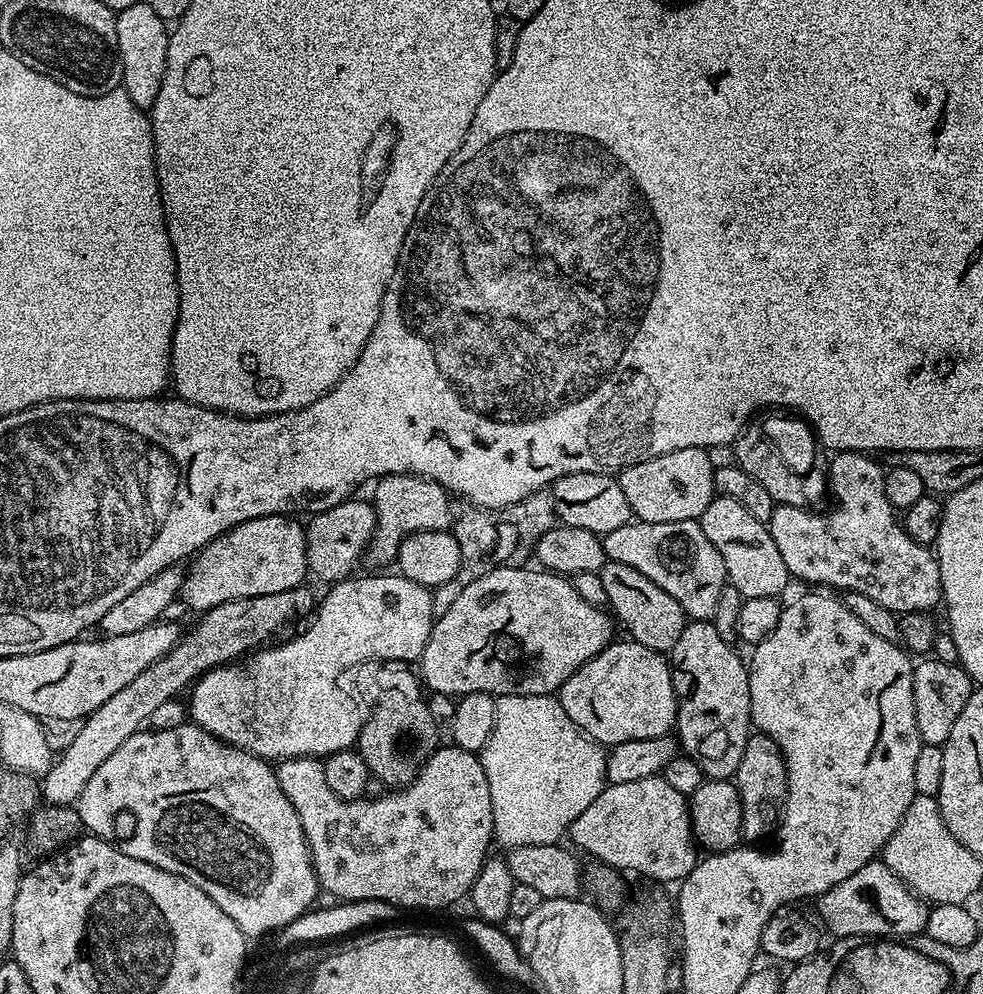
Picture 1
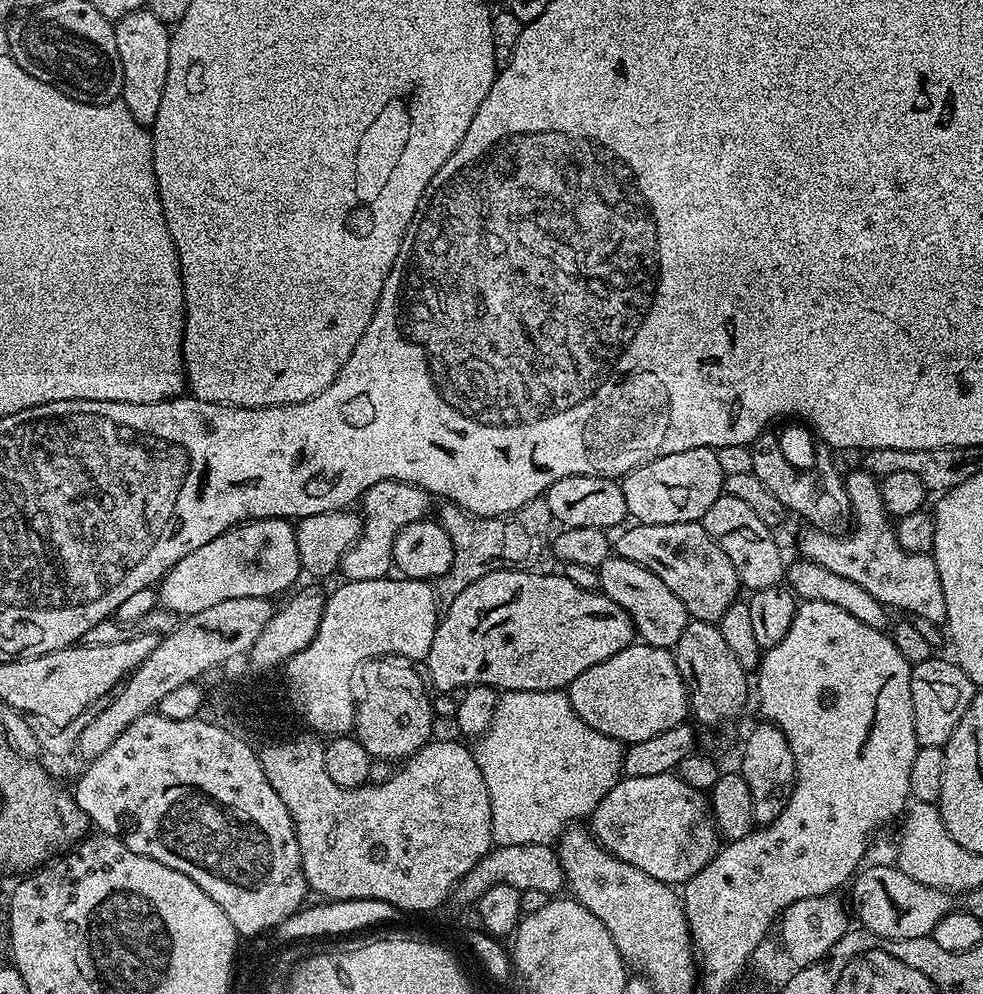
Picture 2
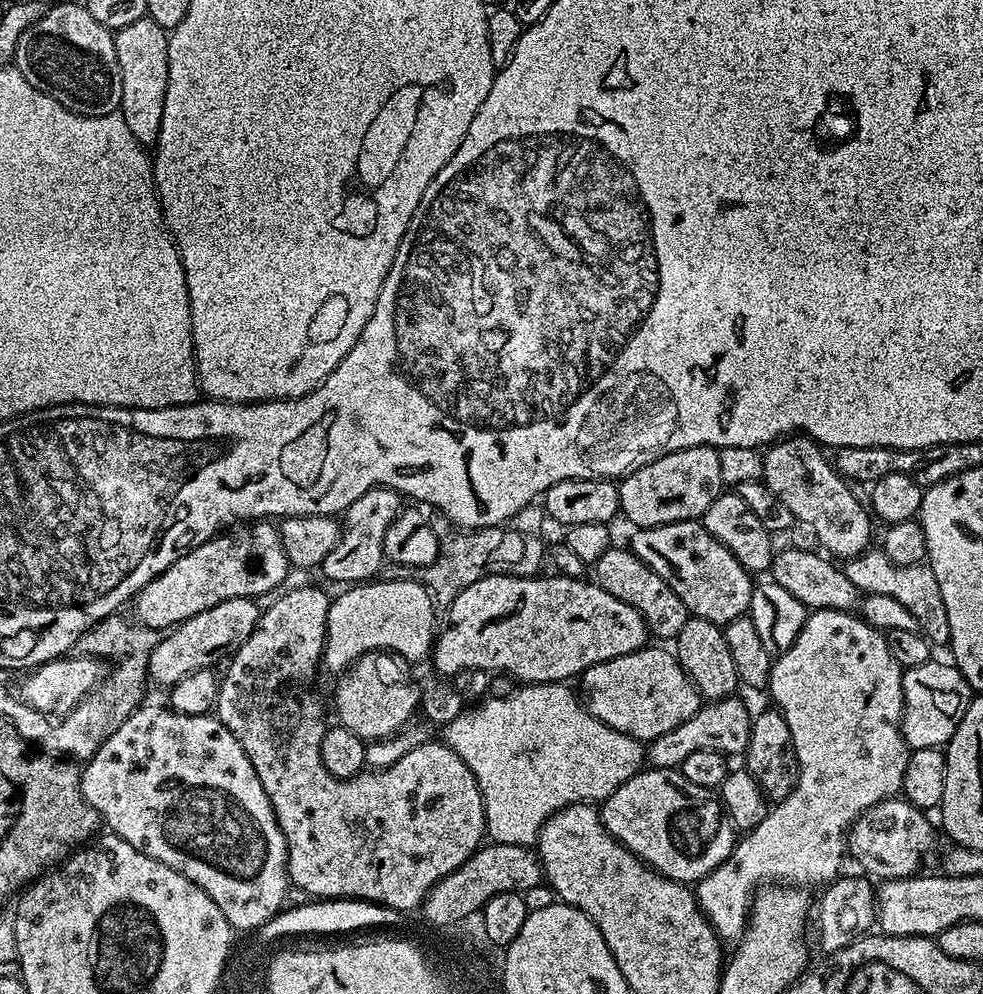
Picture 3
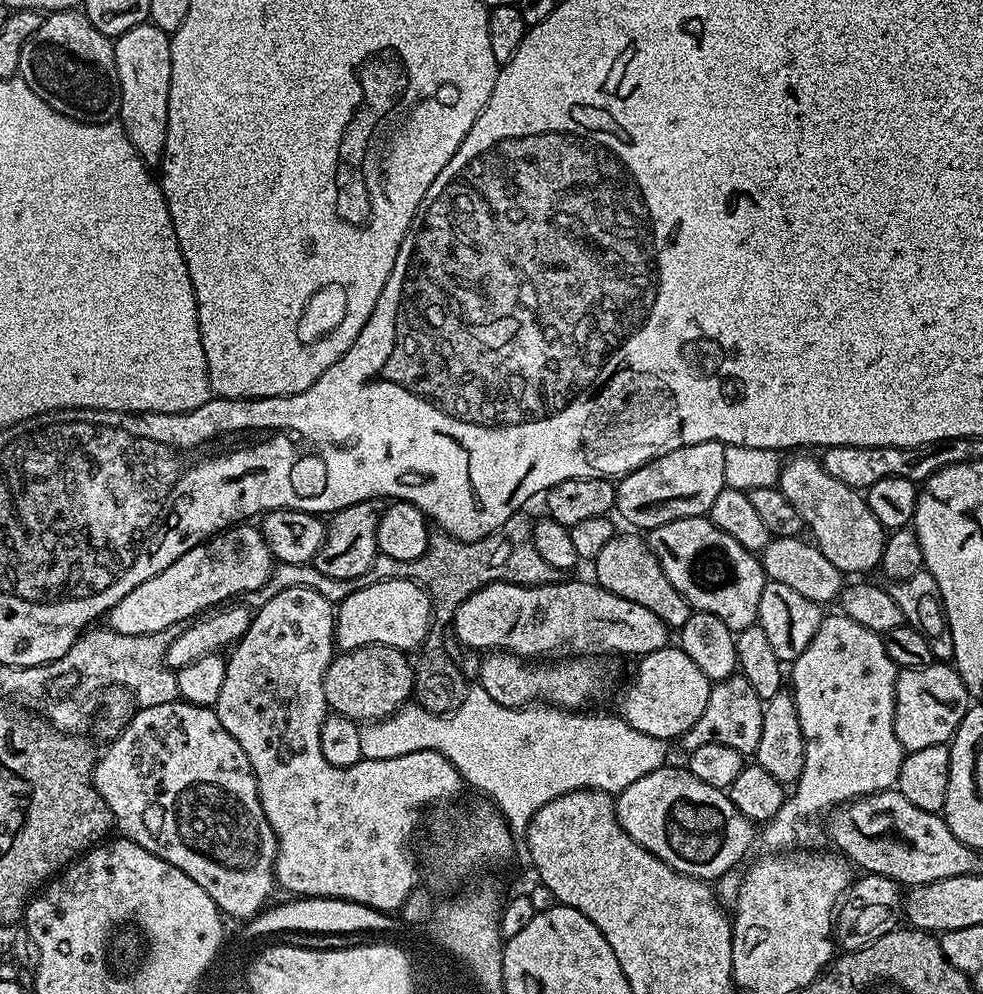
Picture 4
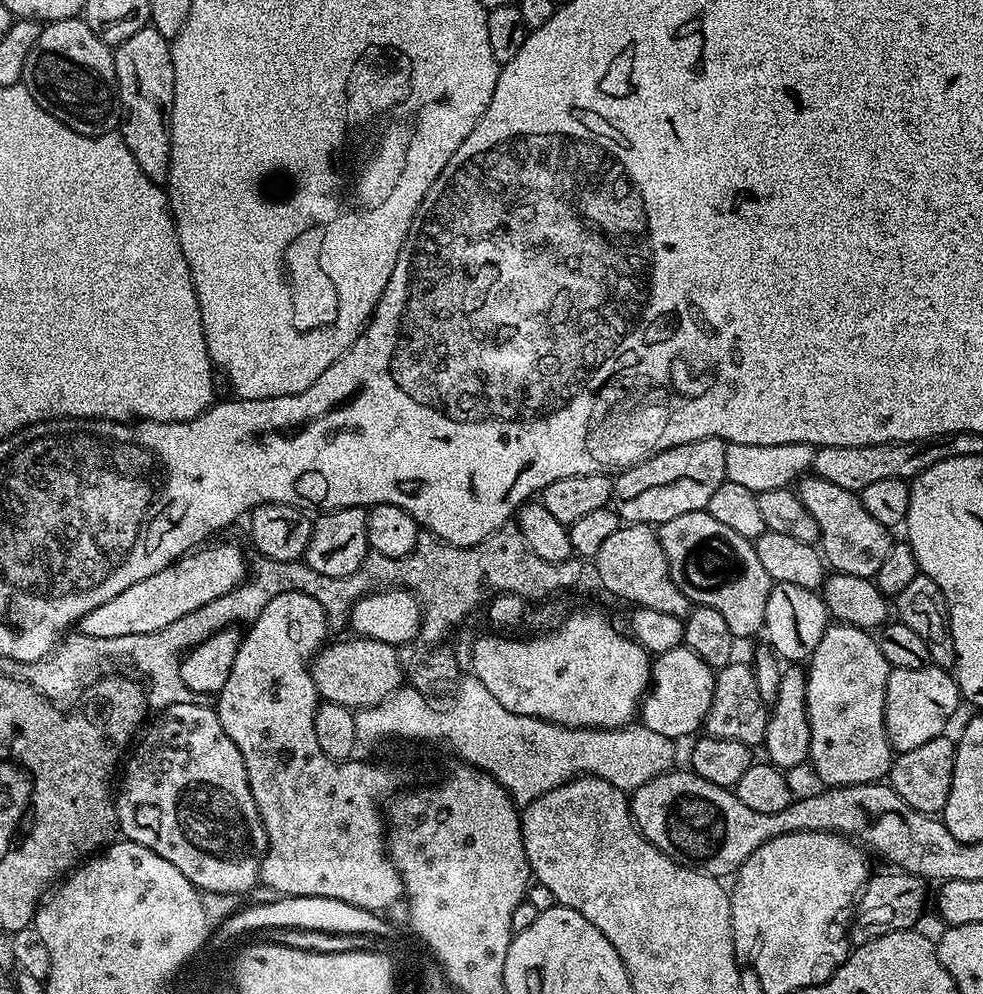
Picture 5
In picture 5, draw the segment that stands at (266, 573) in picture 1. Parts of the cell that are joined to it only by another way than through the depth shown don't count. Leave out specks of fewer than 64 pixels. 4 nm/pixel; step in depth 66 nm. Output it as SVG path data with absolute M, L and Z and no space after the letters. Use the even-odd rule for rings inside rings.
M212 544L197 547L183 555L170 566L134 582L134 586L114 594L110 602L94 606L90 614L80 619L78 630L90 638L122 638L126 634L150 634L162 630L191 611L222 598L230 590L243 584L250 572L249 561L244 561L244 552L236 544Z

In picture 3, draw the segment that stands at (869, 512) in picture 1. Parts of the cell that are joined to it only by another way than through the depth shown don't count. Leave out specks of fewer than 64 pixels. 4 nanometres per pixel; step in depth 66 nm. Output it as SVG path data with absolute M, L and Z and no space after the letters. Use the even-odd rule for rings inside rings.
M869 550L863 556L855 556L843 565L846 578L854 582L861 593L877 598L889 596L897 600L916 619L915 627L933 645L947 645L950 641L950 618L946 618L946 602L942 602L942 590L938 590L938 578L934 578L927 563L914 566L898 566L886 558L882 550Z

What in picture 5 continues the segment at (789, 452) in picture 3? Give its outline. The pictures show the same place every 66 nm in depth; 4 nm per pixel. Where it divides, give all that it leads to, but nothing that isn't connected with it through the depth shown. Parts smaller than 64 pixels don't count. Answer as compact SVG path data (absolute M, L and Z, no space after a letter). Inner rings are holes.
M815 474L805 475L799 481L798 495L802 506L806 506L806 510L810 510L810 514L814 514L814 522L818 522L820 531L818 544L822 549L822 556L827 567L836 572L845 572L855 576L875 577L878 566L882 566L886 554L890 554L894 537L889 529L882 526L882 522L877 522L875 518L870 518L870 514L866 514L866 506L862 506L859 495L842 486L834 486L834 482L826 482Z

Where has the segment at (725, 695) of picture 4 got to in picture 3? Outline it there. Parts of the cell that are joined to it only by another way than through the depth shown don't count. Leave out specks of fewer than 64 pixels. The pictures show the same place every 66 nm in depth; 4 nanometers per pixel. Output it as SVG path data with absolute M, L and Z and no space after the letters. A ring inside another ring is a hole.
M739 695L725 696L723 700L713 700L705 703L696 711L696 715L682 722L670 734L662 734L658 738L647 741L646 760L654 768L679 769L689 754L694 750L714 750L731 754L731 752L747 753L752 729L753 713L739 700Z

